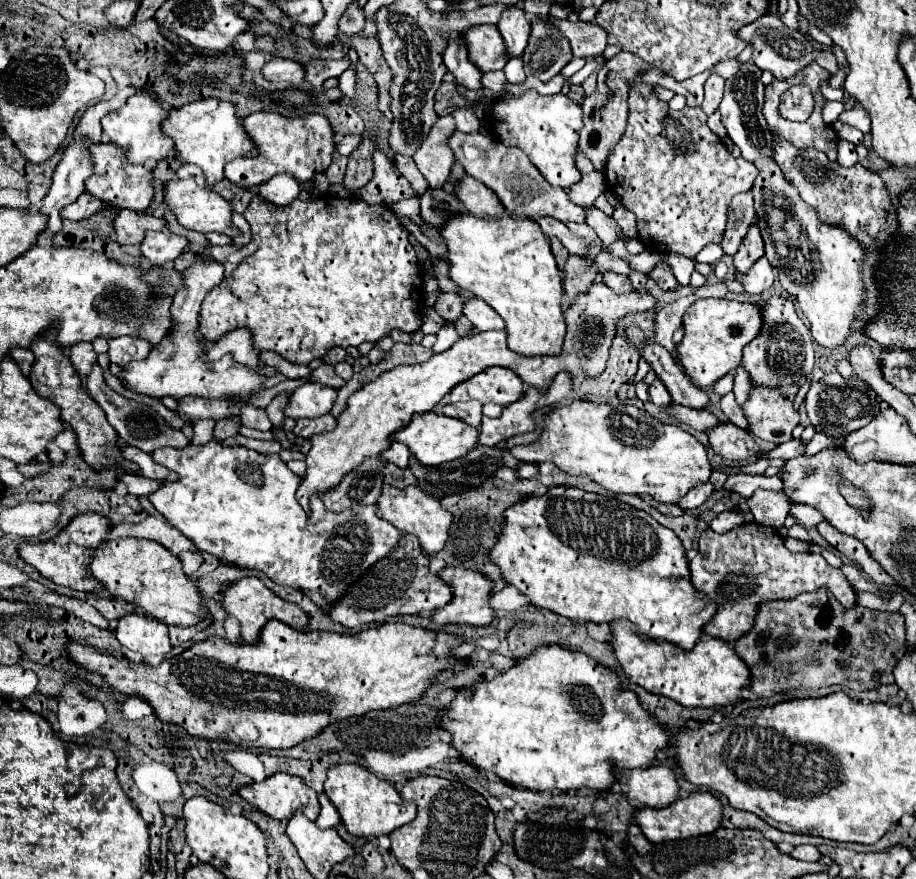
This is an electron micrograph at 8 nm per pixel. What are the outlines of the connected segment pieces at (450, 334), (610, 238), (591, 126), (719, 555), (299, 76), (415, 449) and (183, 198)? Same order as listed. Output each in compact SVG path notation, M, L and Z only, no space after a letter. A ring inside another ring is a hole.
M447 320L443 324L443 328L437 332L437 344L433 346L433 352L443 352L443 350L449 350L457 340L459 340L459 332L455 330L455 322Z
M591 206L591 208L587 210L587 220L585 220L585 222L597 232L597 236L601 238L601 242L603 242L605 246L621 240L621 238L619 238L619 236L621 236L619 224L617 224L611 216L607 216L607 214L603 214L601 210L597 210L595 206Z
M619 52L613 56L601 70L597 78L597 90L587 96L581 104L583 108L583 128L581 128L581 140L579 140L579 150L591 160L591 164L597 170L605 170L607 166L607 156L611 154L611 148L619 142L619 138L625 132L627 124L627 96L629 96L629 82L655 82L661 84L663 88L673 90L675 94L683 94L687 98L687 106L701 106L703 102L703 84L707 80L707 72L697 74L685 82L675 82L671 76L659 72L657 68L647 68L639 56L631 52Z
M755 522L735 526L725 534L717 534L711 528L703 530L699 536L699 552L689 562L689 570L693 588L703 592L717 604L717 612L713 620L703 626L701 636L721 638L729 642L751 630L757 606L763 600L793 598L801 592L813 592L821 586L829 588L835 598L847 608L855 606L857 600L855 590L847 582L843 572L829 566L821 554L793 554L785 548L783 538L775 528L767 528Z
M287 58L269 60L263 66L263 78L269 82L289 82L293 86L305 84L305 68Z
M427 412L427 414L419 414L413 416L411 422L401 428L399 432L391 434L393 442L403 442L409 446L411 454L425 466L437 466L443 462L451 462L455 458L461 458L467 454L469 448L477 446L477 436L479 436L479 428L471 428L465 422L457 420L457 418L449 418L441 412Z
M171 180L163 186L163 202L169 206L169 210L175 214L179 224L187 230L197 232L227 232L231 238L239 234L239 230L231 224L231 204L223 200L217 192L211 192L209 188L199 188L193 180Z

